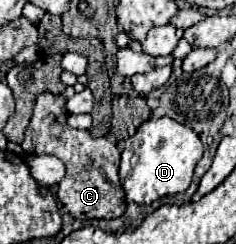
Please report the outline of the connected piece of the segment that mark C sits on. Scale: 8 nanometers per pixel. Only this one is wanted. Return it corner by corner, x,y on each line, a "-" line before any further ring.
43,91
35,97
33,117
25,129
25,139
21,143
27,155
55,155
65,167
65,179
59,183
57,197
63,207
81,221
87,219
117,219
125,213
125,193
119,183
119,159
121,153
117,145
107,139
93,139
89,131
71,129
67,125
67,99
61,93

